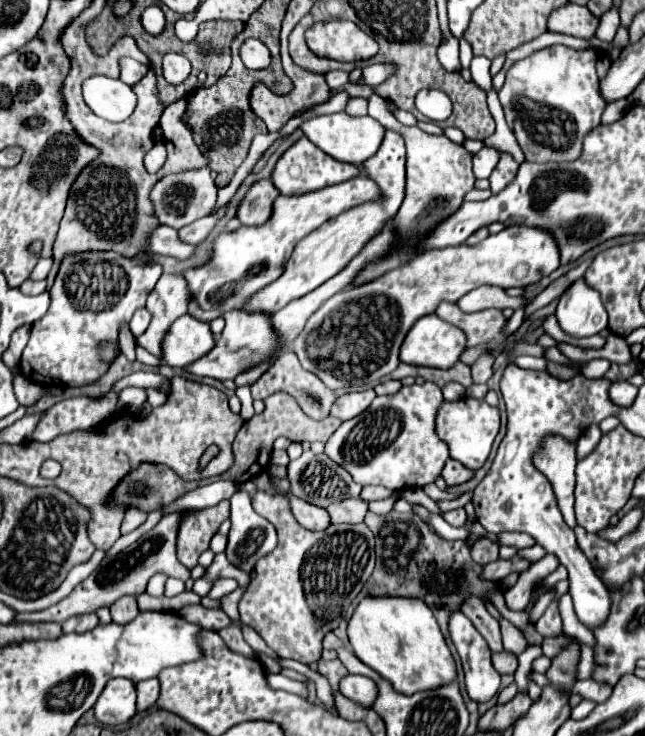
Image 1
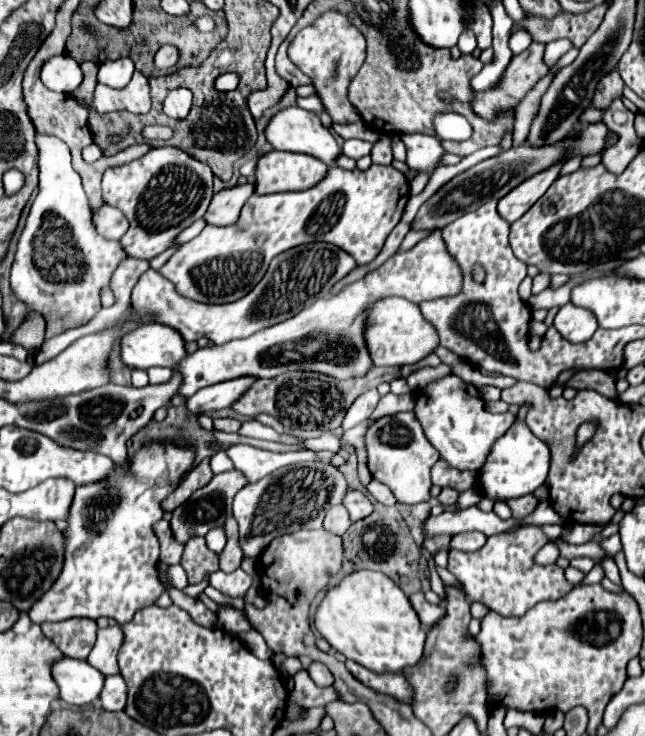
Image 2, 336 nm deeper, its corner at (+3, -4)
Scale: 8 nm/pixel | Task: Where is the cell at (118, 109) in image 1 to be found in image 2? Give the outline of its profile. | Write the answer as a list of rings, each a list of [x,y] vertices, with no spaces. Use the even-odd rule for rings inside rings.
[[[62,54],[62,56],[52,56],[50,60],[46,60],[46,64],[40,70],[40,78],[46,88],[70,94],[72,90],[80,86],[82,70],[72,56]]]

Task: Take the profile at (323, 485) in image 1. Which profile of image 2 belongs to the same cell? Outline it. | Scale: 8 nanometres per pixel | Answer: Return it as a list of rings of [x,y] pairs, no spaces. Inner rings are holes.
[[[324,462],[284,466],[258,482],[244,486],[234,498],[234,518],[240,526],[240,548],[244,550],[244,556],[256,558],[270,544],[270,540],[280,534],[294,532],[300,528],[322,528],[322,520],[330,508],[330,502],[342,502],[344,494],[344,474]]]

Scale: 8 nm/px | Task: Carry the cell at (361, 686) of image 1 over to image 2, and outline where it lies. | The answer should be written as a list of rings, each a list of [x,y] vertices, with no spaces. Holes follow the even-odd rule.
[[[312,662],[308,666],[308,674],[318,686],[332,686],[332,682],[334,682],[334,676],[330,674],[330,670],[322,662]]]

